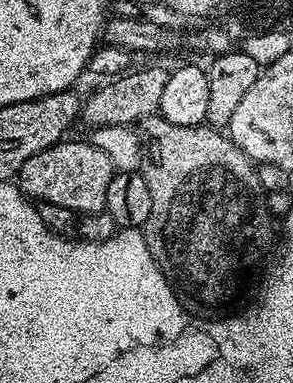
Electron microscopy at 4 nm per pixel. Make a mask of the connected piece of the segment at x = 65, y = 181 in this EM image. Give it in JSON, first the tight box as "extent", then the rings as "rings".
{"extent":[16,141,116,216],"rings":[[[82,141],[82,143],[70,142],[57,143],[40,153],[36,153],[36,157],[28,157],[28,161],[24,161],[24,165],[19,169],[16,176],[17,186],[23,195],[38,203],[51,203],[63,212],[78,211],[79,216],[97,215],[106,206],[108,185],[114,174],[116,174],[116,168],[113,161],[108,157],[108,153],[100,153],[100,149],[93,147],[89,141]]]}

